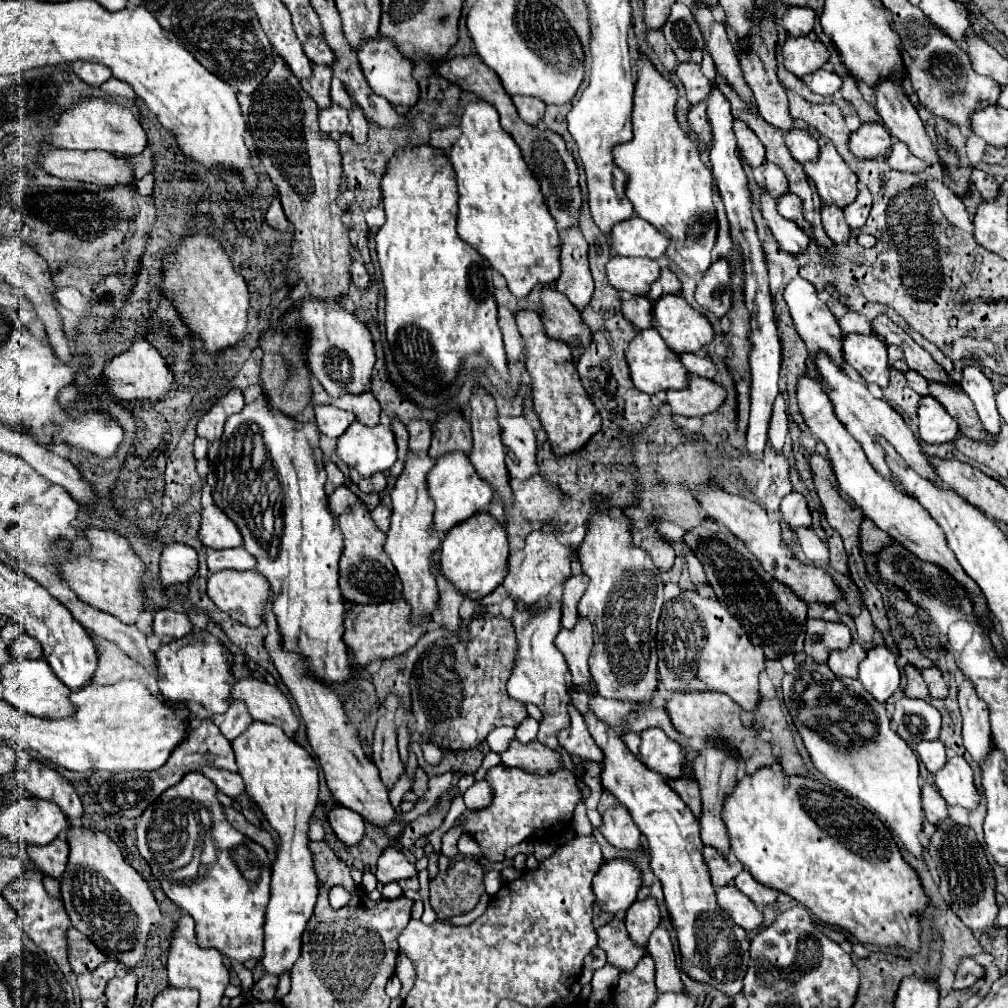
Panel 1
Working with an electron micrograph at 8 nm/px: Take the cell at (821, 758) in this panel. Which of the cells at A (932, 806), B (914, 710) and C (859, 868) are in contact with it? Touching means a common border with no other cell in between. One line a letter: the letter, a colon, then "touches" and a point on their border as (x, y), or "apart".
A: touches (921, 801)
B: touches (899, 735)
C: touches (877, 817)

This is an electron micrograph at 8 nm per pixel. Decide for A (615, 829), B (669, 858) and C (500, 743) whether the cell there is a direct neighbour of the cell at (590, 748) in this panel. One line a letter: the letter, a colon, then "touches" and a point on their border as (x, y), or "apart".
A: apart
B: touches (589, 731)
C: apart

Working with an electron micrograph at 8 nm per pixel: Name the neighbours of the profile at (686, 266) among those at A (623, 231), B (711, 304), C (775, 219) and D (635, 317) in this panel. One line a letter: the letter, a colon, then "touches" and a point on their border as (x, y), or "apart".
A: touches (656, 228)
B: touches (705, 271)
C: apart
D: apart

